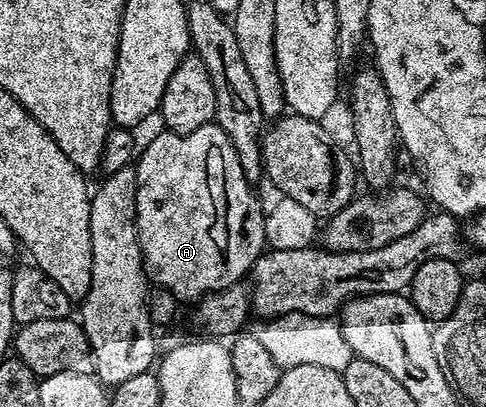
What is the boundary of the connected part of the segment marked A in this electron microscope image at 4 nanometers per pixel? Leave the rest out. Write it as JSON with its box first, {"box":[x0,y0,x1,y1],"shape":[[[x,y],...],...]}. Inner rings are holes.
{"box":[135,122,266,300],"shape":[[[216,122],[195,129],[195,133],[180,135],[165,130],[155,141],[144,144],[135,163],[137,173],[137,236],[141,246],[141,259],[145,262],[148,278],[156,286],[166,287],[178,300],[200,300],[212,291],[221,291],[233,283],[242,282],[252,272],[253,262],[266,250],[265,217],[261,203],[253,192],[254,184],[239,166],[225,175],[225,163],[236,164],[237,151],[229,134]],[[225,187],[233,190],[233,207],[229,207],[229,195]]]}

